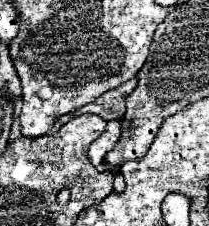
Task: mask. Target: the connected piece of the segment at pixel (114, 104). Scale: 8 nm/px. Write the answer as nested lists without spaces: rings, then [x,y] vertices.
[[[137,79],[123,83],[118,88],[102,94],[98,100],[94,100],[92,104],[88,104],[86,108],[80,108],[74,112],[74,116],[80,114],[98,114],[104,120],[114,120],[114,118],[122,118],[122,114],[126,111],[126,96],[128,96],[137,86]]]

